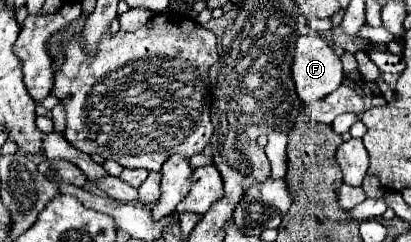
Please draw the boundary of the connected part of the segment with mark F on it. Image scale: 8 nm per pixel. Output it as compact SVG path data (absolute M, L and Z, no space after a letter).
M317 34L301 36L295 42L295 58L293 58L293 66L291 66L291 76L293 76L299 98L305 104L313 104L313 100L321 100L323 96L331 94L333 90L337 90L341 86L341 82L343 82L341 58L321 40L321 36L317 36Z

